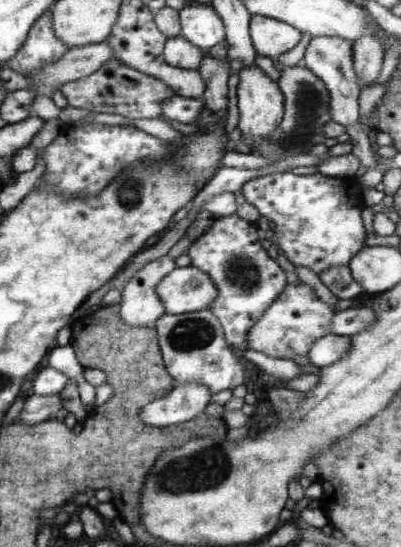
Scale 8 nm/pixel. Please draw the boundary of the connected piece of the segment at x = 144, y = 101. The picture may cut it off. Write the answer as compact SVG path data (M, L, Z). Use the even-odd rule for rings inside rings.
M111 58L91 75L64 83L59 90L71 107L93 113L117 113L127 119L156 118L162 115L162 101L174 96L173 90L164 81L143 75L115 58Z

